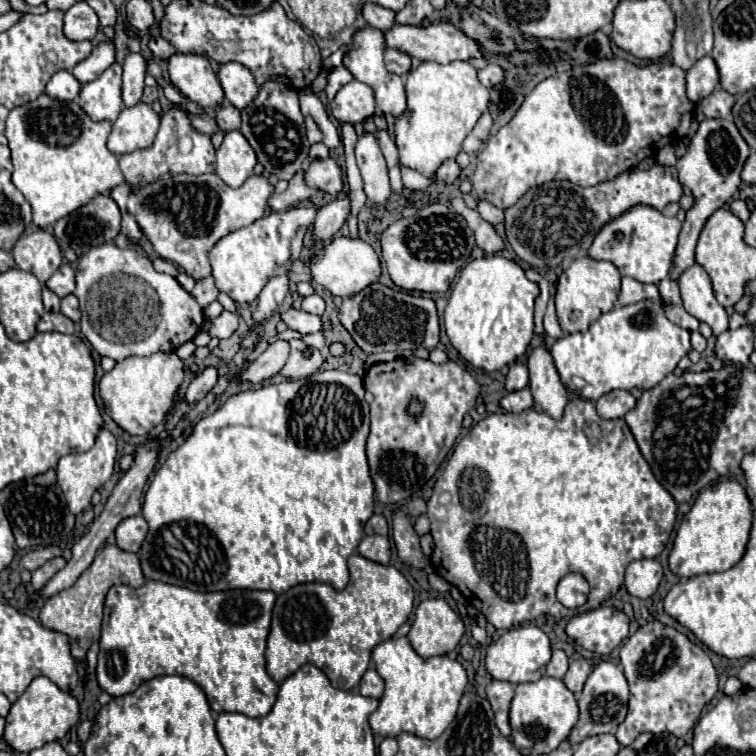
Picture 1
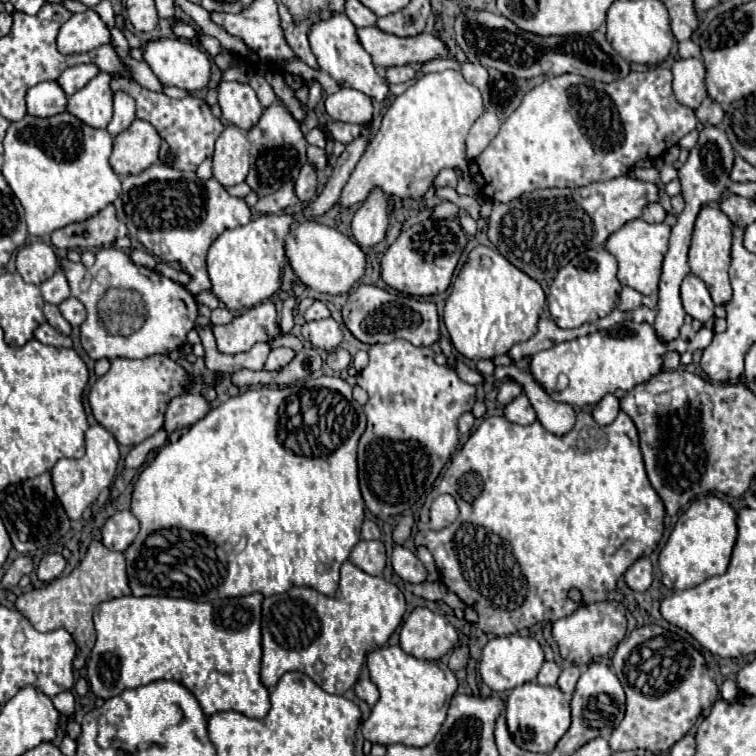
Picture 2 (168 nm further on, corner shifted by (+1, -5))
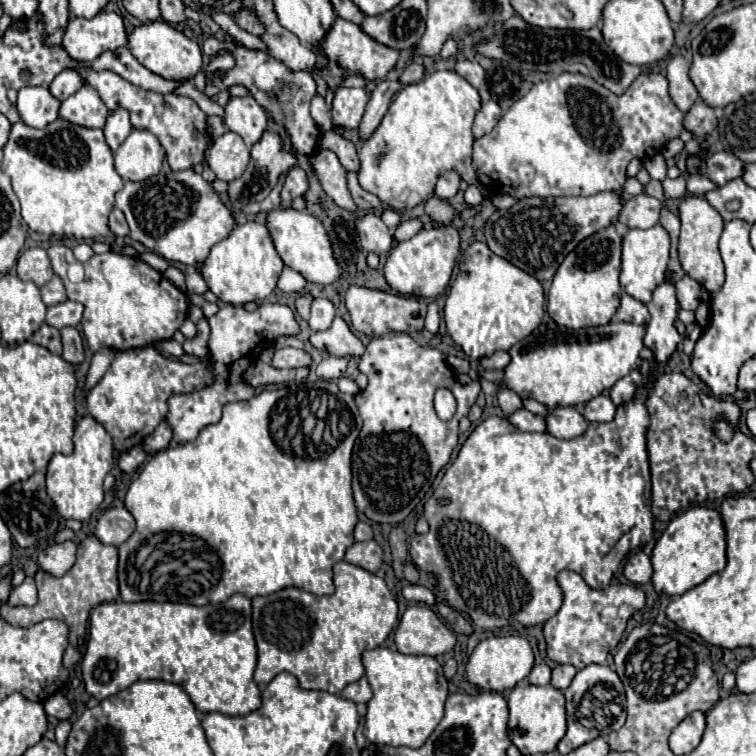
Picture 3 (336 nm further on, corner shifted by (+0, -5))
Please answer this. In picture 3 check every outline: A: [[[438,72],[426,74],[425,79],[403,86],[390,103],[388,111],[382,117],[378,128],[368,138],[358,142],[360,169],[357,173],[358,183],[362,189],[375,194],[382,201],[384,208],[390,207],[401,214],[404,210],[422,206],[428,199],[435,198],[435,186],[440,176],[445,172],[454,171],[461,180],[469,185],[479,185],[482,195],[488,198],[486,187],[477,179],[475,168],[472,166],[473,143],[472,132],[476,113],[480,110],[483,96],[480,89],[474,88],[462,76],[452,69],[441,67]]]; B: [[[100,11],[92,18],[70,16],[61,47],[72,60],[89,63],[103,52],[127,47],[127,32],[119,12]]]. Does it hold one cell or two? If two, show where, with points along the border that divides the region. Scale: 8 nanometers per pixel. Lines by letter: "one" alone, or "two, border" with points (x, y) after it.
A: one
B: one

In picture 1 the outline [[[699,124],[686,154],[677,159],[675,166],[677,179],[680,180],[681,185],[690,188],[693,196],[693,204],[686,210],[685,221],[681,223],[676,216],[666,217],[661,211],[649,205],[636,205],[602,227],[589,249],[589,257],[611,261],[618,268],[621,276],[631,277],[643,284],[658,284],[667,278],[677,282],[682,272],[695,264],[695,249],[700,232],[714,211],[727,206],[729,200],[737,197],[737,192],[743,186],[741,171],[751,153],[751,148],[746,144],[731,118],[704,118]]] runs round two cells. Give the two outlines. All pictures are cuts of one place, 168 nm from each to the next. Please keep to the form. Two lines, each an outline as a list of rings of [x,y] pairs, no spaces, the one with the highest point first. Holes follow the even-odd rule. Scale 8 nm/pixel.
[[[704,118],[696,134],[687,147],[686,154],[677,159],[677,179],[681,185],[690,188],[693,196],[692,207],[686,210],[686,219],[678,236],[678,243],[672,258],[672,268],[669,278],[678,281],[682,272],[695,264],[695,249],[700,232],[708,217],[729,204],[729,200],[737,197],[737,192],[743,186],[741,171],[744,162],[750,156],[751,148],[731,118]]]
[[[636,205],[602,227],[589,249],[589,257],[611,261],[623,277],[658,284],[669,278],[682,224],[676,216],[666,217],[654,207]]]

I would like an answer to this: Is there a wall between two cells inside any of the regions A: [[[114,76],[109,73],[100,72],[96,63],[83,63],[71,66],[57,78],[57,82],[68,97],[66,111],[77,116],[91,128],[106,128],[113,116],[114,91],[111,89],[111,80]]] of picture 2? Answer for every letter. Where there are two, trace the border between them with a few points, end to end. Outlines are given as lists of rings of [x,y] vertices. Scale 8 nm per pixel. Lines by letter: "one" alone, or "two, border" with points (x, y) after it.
A: two, border (100, 73), (97, 73), (68, 97)

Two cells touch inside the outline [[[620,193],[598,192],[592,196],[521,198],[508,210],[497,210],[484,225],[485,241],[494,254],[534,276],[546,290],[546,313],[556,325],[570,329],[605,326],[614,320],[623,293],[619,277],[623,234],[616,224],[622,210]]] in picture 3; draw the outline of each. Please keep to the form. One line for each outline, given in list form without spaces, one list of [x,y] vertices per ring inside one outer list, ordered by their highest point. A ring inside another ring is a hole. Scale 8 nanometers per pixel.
[[[598,192],[592,196],[521,198],[508,210],[497,210],[484,225],[485,241],[494,254],[534,276],[544,290],[550,289],[556,270],[582,240],[616,223],[622,210],[620,193]]]
[[[618,224],[595,232],[568,253],[546,290],[546,313],[556,325],[570,329],[605,326],[614,320],[623,293],[619,277],[623,234]]]

